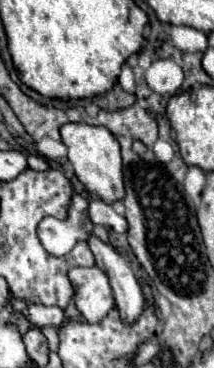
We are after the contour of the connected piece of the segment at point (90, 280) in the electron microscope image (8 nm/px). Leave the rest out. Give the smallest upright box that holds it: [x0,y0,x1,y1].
[69,268,115,324]

